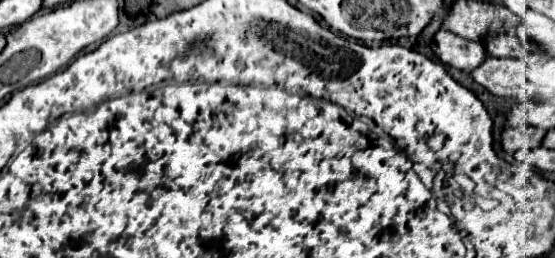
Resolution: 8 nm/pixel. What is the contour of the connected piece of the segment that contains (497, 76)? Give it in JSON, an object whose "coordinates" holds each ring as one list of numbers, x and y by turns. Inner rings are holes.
{"coordinates":[[487,53,484,63,472,71,472,79,492,95,516,99,516,85,522,85,522,79,528,75,528,67,524,67,528,65,528,57,498,59]]}

